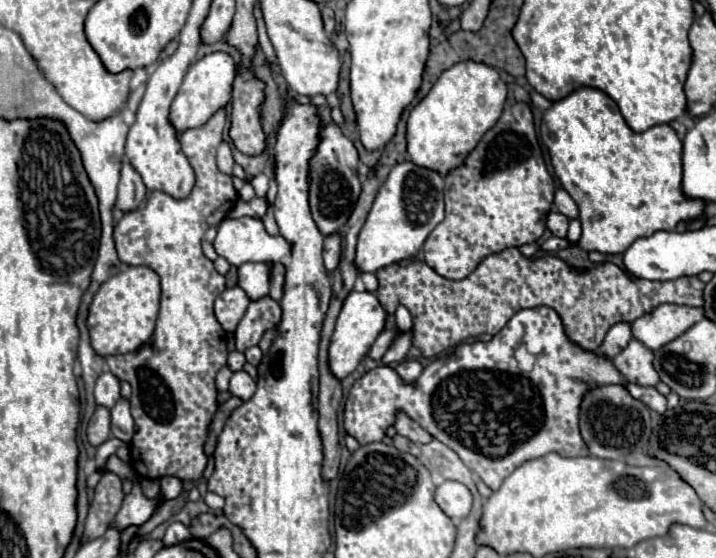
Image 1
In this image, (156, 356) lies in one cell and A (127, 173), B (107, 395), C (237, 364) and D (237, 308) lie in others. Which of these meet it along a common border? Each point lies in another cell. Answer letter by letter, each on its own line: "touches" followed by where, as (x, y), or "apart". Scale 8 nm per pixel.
A: touches (141, 205)
B: touches (114, 374)
C: touches (227, 355)
D: touches (216, 317)

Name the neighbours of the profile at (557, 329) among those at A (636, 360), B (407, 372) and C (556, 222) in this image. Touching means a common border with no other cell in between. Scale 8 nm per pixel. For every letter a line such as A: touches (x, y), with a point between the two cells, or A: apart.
A: touches (629, 380)
B: touches (401, 376)
C: apart

